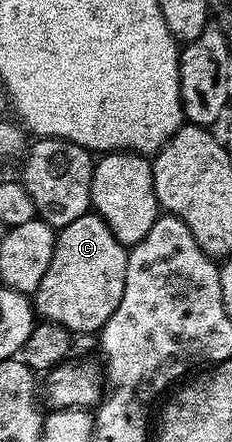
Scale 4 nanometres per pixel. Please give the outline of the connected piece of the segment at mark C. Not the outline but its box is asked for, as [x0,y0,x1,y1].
[32,212,129,336]

